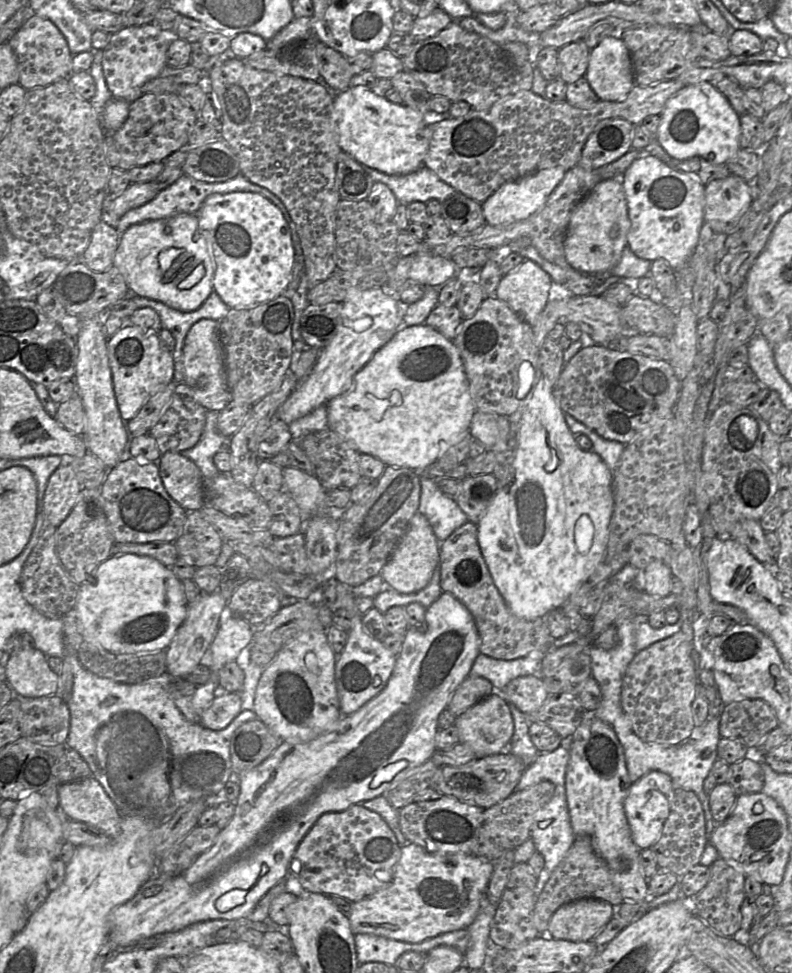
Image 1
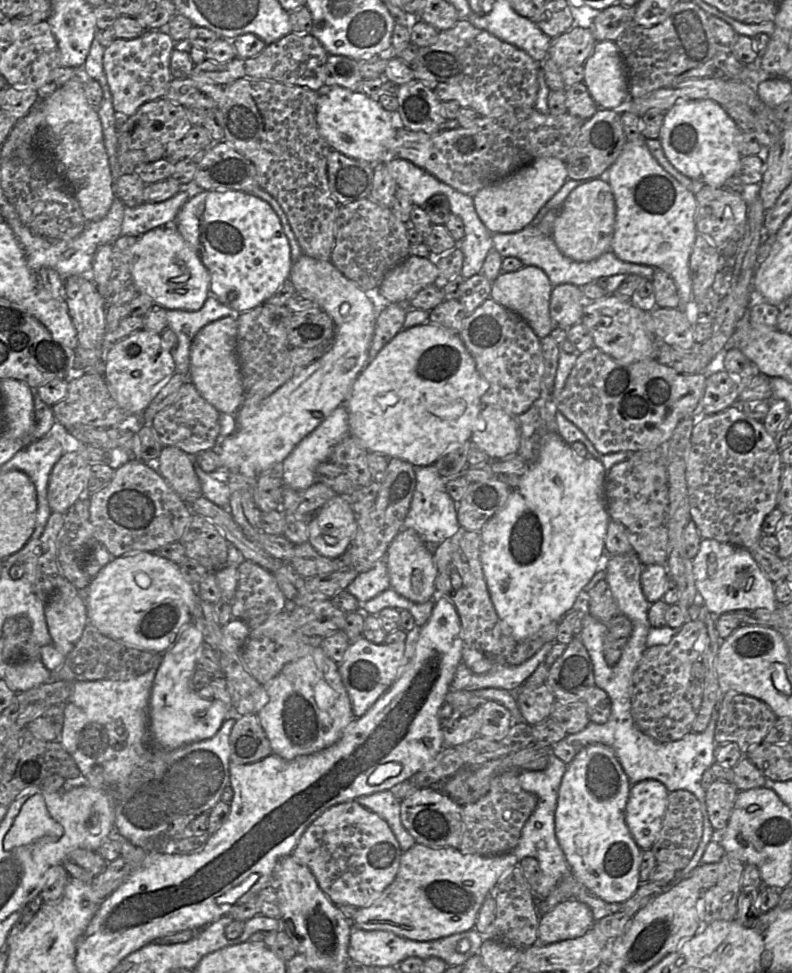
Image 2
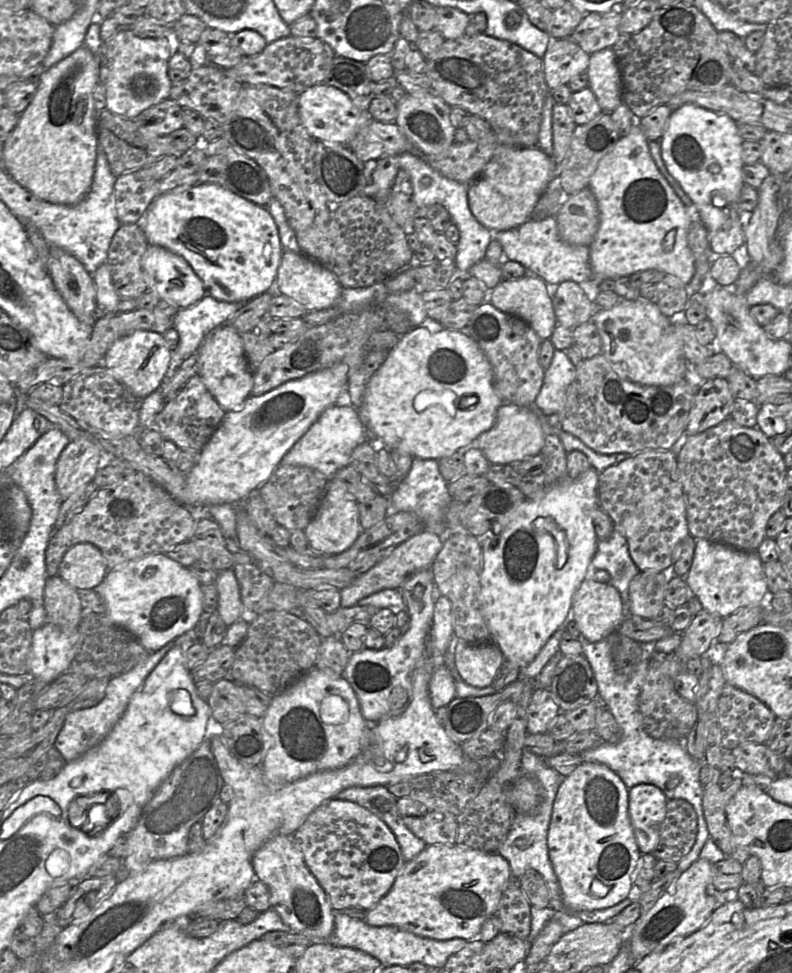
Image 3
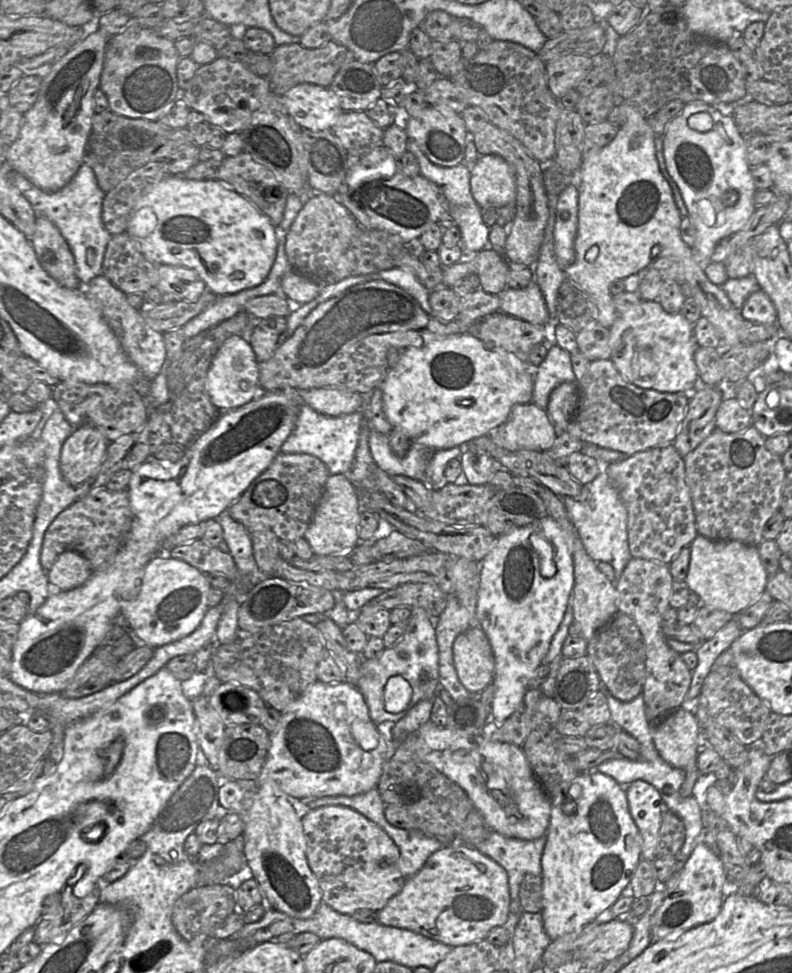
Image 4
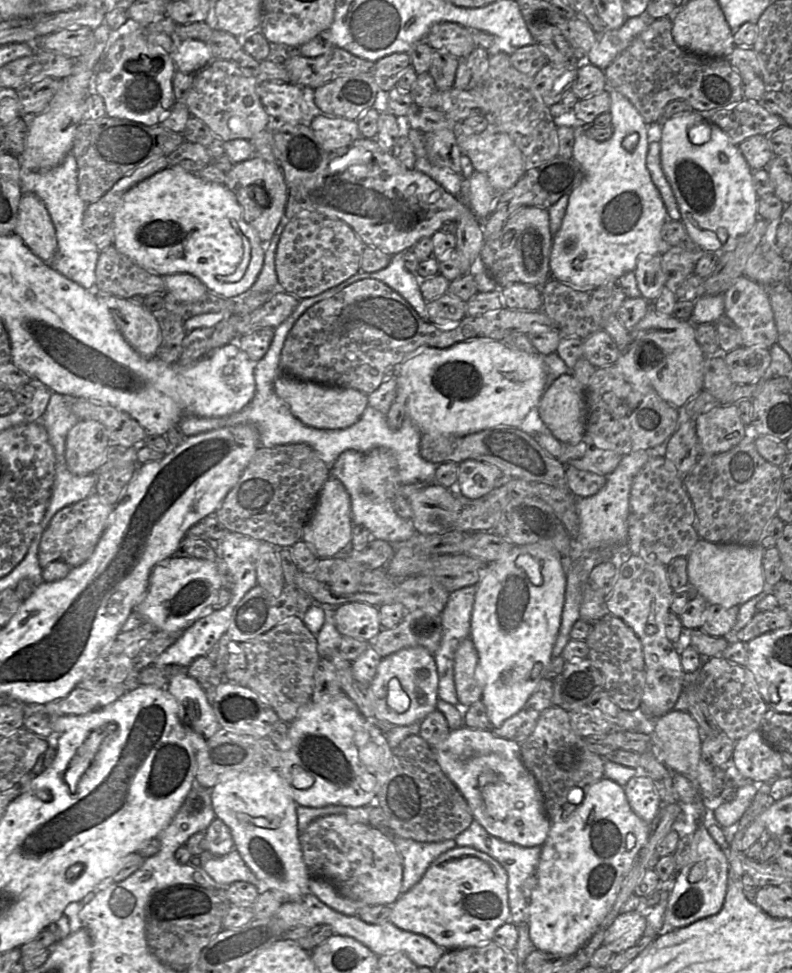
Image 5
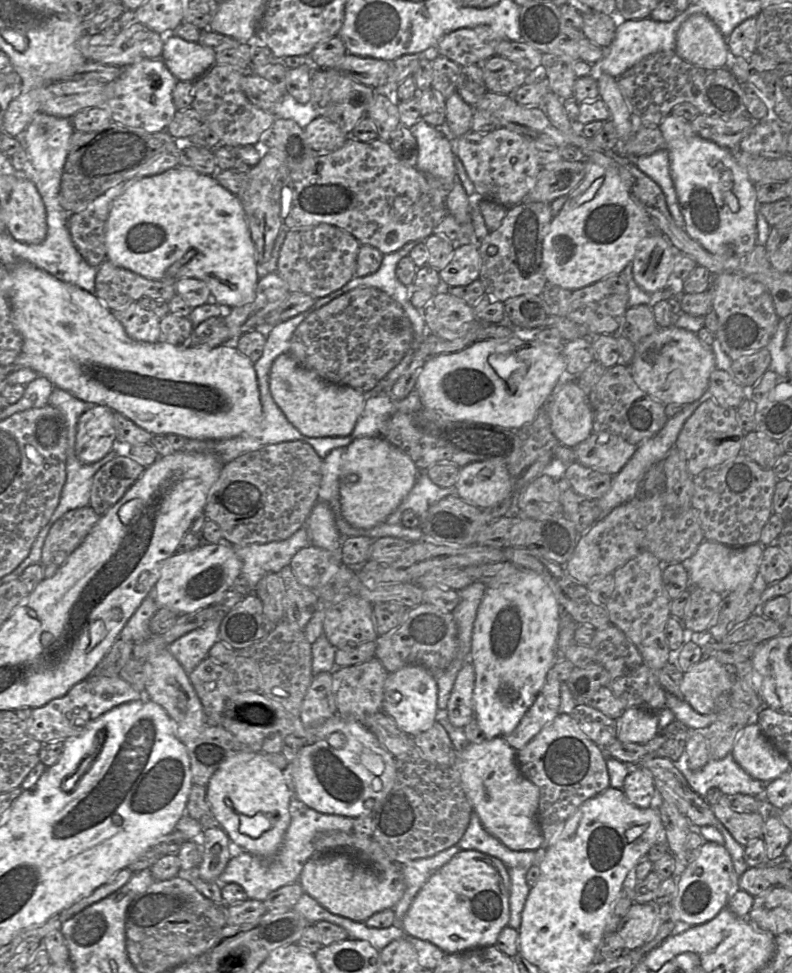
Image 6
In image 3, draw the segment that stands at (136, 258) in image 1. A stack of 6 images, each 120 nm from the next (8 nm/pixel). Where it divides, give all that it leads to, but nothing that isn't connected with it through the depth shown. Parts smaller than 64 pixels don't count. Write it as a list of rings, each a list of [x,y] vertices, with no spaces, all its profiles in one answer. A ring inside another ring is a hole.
[[[148,245],[142,257],[142,268],[148,291],[157,293],[160,299],[174,303],[179,309],[193,306],[207,293],[202,280],[187,260],[162,246]]]

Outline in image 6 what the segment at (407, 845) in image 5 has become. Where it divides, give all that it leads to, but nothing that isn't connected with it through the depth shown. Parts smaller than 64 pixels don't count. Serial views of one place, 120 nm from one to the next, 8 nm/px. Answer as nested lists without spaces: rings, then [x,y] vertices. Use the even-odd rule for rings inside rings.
[[[458,844],[451,846],[437,854],[415,859],[401,866],[402,875],[405,881],[405,891],[394,909],[394,925],[402,928],[402,921],[412,901],[427,882],[427,880],[443,865],[445,865],[461,849]]]

